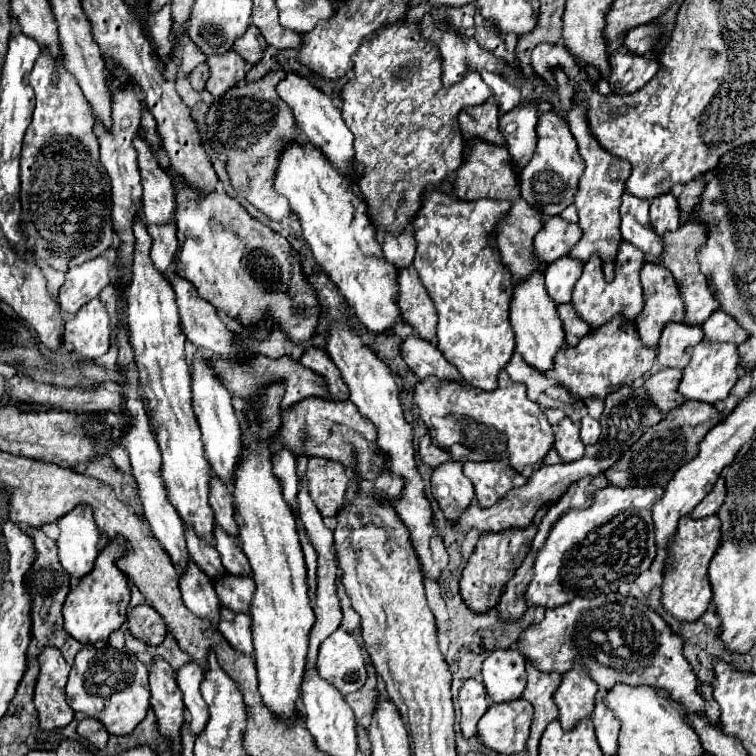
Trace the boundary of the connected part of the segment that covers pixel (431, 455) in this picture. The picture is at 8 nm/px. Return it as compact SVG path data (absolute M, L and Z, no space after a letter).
M428 434L420 438L420 446L418 446L418 450L420 450L422 460L424 460L430 468L438 468L440 464L444 464L444 462L450 460L450 454L448 454L444 448L434 446L434 442L432 442L432 438L430 438Z

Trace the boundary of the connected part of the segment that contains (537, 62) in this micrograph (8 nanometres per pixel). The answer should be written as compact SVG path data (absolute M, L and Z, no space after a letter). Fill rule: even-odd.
M542 42L532 50L532 68L550 86L556 86L554 78L550 74L552 68L562 68L570 80L574 80L580 74L580 66L578 66L578 62L574 62L572 54L564 46L548 44L548 42Z

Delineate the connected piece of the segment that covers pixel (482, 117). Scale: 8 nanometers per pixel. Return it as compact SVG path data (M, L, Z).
M484 102L478 106L468 106L458 114L460 130L466 140L482 138L492 144L504 144L504 138L498 130L498 106L494 102Z

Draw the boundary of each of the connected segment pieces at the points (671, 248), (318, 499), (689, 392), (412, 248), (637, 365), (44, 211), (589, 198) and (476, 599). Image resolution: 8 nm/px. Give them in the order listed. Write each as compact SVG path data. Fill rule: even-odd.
M692 214L690 220L682 222L676 232L666 234L662 238L664 250L662 250L660 258L658 258L658 262L664 264L666 268L670 268L676 282L678 282L678 288L680 288L680 294L682 294L682 300L684 300L684 308L686 308L684 322L700 326L700 324L706 322L706 318L710 318L710 314L714 314L714 310L718 310L718 302L714 300L714 296L710 292L710 286L708 286L708 280L700 272L700 266L698 266L698 260L696 260L696 252L702 246L702 242L706 240L706 228L704 230L694 230L696 224L702 224L702 222L698 222L696 214Z
M310 458L306 468L306 482L314 504L318 506L322 518L332 520L342 510L348 486L346 468L340 462L326 460L326 458Z
M700 342L694 346L696 352L690 358L690 364L684 368L680 384L678 384L678 392L686 398L686 400L696 400L696 402L704 402L704 404L716 404L720 400L724 400L730 392L730 388L736 384L738 380L738 352L736 352L736 344L708 344L708 342Z
M408 226L408 228L406 228L402 234L398 234L398 236L386 234L386 236L384 236L382 250L384 250L384 258L386 258L398 272L402 272L406 266L410 266L412 260L414 260L414 254L416 254L416 242L414 242L412 226Z
M558 304L556 310L566 330L566 346L558 350L558 354L554 356L554 370L546 370L546 374L542 376L552 378L558 386L566 388L574 398L580 398L580 400L606 398L606 394L612 394L622 384L630 386L636 378L642 378L652 368L656 350L642 346L638 332L634 332L632 322L614 318L606 326L590 332L590 326L586 326L586 322L578 318L572 304ZM622 330L628 330L628 332L622 332Z
M40 54L30 72L30 86L36 94L36 108L24 136L24 148L20 158L22 222L26 232L34 240L36 256L56 270L68 270L100 256L114 244L110 178L100 162L98 138L92 130L94 114L82 90L78 90L78 82L74 82L74 76L66 72L66 68L62 68L62 54L58 56L58 62L54 62L50 54ZM54 74L58 74L58 82L52 80Z
M578 98L580 102L570 110L568 114L568 124L570 130L574 134L574 138L578 140L578 148L580 148L580 156L586 164L584 174L578 182L578 190L574 194L574 206L578 210L578 226L582 230L582 238L576 242L576 246L570 250L572 258L578 258L582 264L586 264L586 260L590 256L600 256L602 260L602 270L604 270L604 278L612 280L614 276L614 260L618 254L618 246L622 244L622 232L620 232L620 196L624 192L624 182L622 180L612 180L610 178L610 168L612 166L630 166L626 160L620 160L616 156L610 156L590 134L588 124L586 124L586 104L582 102L582 98Z
M532 522L524 528L508 528L504 532L486 532L480 534L480 540L476 544L476 550L472 552L460 580L460 592L466 602L466 606L474 612L486 612L498 604L498 598L502 594L504 584L516 574L518 566L524 562L524 558L530 552L532 540L536 536L538 524Z

